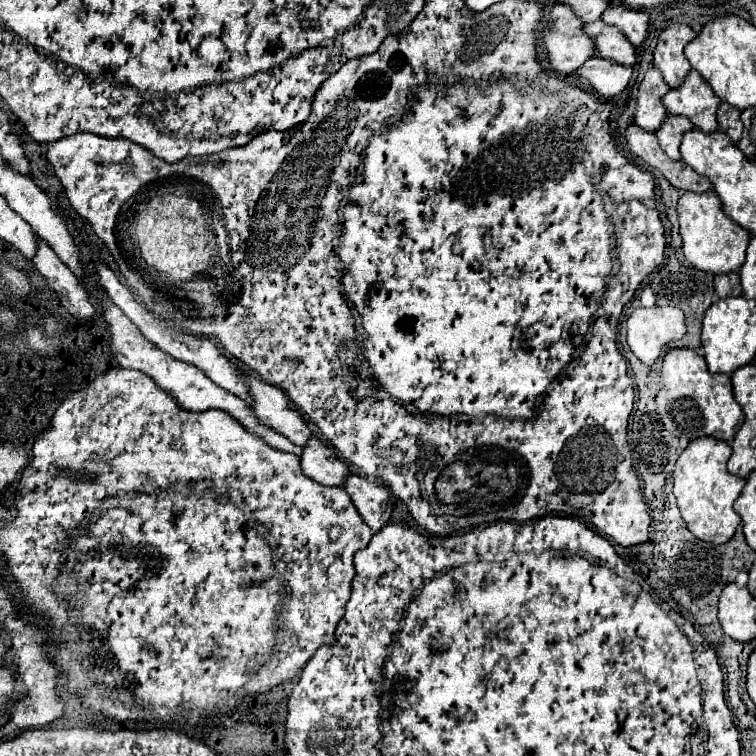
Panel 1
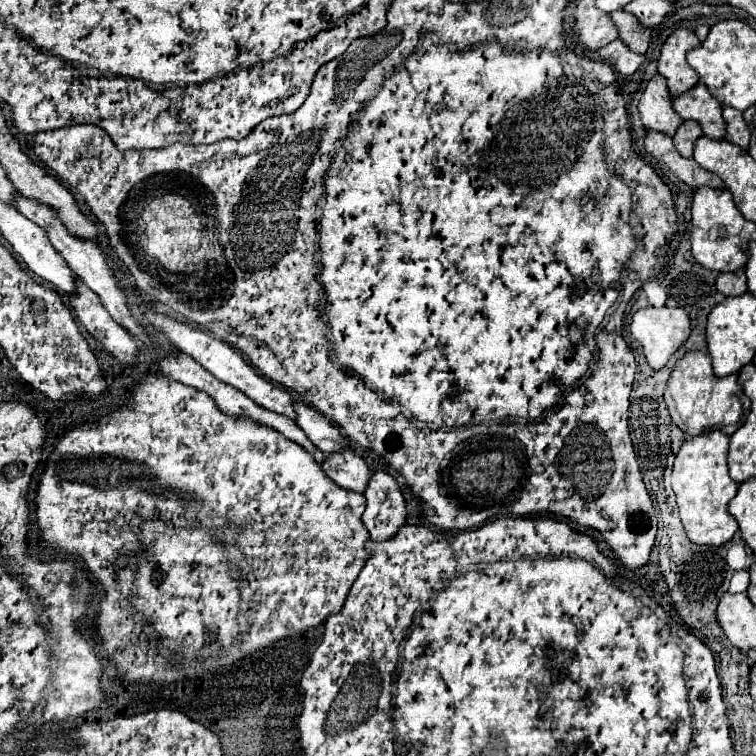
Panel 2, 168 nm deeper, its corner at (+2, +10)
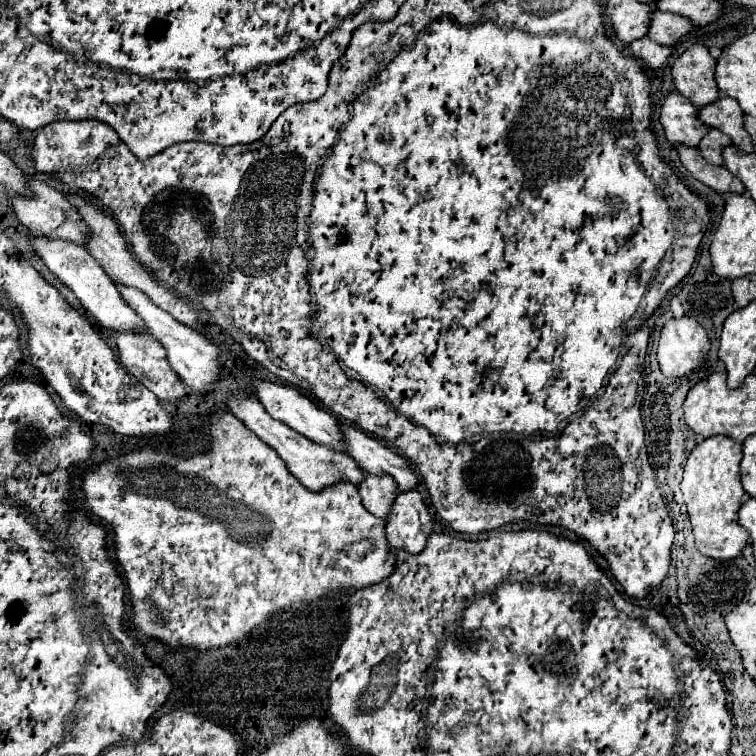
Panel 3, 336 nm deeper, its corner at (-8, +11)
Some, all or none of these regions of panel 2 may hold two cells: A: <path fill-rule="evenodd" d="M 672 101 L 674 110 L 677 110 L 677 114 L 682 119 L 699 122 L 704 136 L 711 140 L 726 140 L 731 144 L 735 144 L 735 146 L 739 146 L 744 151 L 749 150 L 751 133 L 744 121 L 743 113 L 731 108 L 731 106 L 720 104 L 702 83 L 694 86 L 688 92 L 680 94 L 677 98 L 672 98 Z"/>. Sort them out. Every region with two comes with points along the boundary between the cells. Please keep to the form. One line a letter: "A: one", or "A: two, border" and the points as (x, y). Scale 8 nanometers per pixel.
A: two, border (723, 106), (722, 117), (726, 127), (725, 139)

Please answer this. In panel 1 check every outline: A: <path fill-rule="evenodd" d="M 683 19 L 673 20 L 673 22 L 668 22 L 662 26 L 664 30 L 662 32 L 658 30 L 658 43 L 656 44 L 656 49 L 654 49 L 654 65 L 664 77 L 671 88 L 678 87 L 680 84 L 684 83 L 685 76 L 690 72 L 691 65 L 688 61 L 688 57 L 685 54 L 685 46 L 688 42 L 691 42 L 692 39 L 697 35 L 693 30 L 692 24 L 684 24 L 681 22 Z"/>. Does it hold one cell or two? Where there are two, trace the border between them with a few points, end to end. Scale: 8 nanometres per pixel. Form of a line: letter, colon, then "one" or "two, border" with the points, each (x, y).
A: one

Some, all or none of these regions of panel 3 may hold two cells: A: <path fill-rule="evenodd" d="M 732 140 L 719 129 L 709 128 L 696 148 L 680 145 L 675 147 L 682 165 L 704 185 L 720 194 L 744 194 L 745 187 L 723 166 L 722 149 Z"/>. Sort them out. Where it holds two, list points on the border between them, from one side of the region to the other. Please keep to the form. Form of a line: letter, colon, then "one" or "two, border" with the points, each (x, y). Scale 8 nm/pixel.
A: two, border (696, 148), (705, 160), (722, 166)

